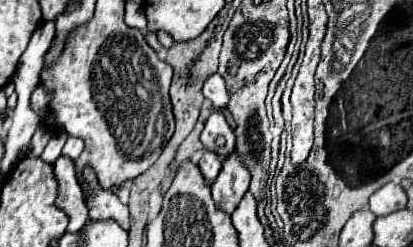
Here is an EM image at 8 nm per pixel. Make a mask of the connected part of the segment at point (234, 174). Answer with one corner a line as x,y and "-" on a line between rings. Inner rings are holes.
232,151
222,161
222,169
216,181
212,183
212,199
224,213
230,215
234,207
238,207
238,199
242,199
248,185
250,185
250,173
236,155
236,151

